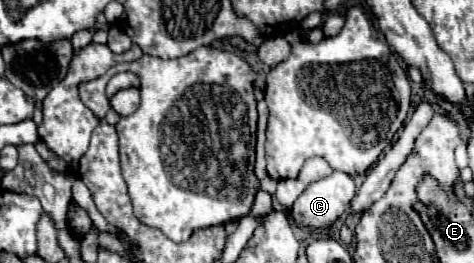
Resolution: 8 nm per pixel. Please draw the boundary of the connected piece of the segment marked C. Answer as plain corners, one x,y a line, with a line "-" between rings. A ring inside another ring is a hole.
332,172
330,176
312,182
298,196
290,208
290,216
300,226
328,230
350,210
354,194
354,180
344,172

